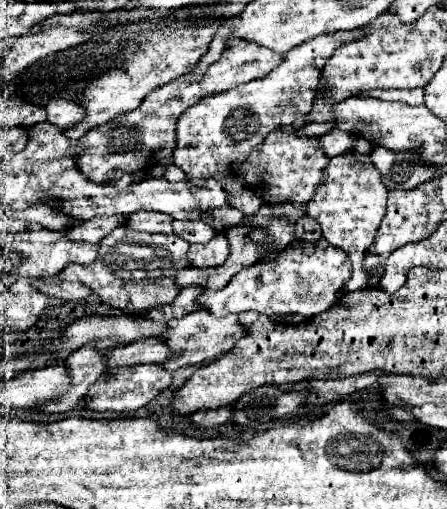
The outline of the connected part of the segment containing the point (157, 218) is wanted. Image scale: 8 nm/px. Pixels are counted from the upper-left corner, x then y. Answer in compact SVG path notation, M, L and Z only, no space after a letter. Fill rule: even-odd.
M147 210L133 212L131 216L127 216L127 226L149 234L171 234L173 232L171 222L173 222L171 216L161 212L147 212Z

